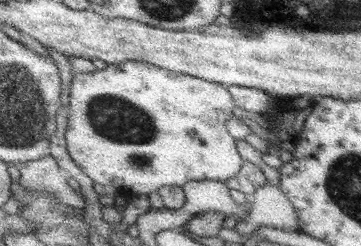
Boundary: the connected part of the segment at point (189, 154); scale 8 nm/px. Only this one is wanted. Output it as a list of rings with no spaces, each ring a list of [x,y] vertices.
[[[129,61],[119,64],[109,64],[107,68],[97,70],[95,73],[77,74],[71,85],[71,104],[69,108],[70,125],[66,134],[68,151],[77,165],[95,182],[103,185],[113,185],[123,195],[149,195],[159,192],[167,186],[177,185],[184,187],[190,181],[221,181],[227,183],[241,173],[246,160],[241,157],[237,138],[230,131],[230,121],[235,118],[234,109],[238,102],[234,94],[230,92],[229,86],[221,85],[219,82],[210,82],[200,77],[193,77],[187,73],[179,73],[173,69],[165,69],[151,62]]]

